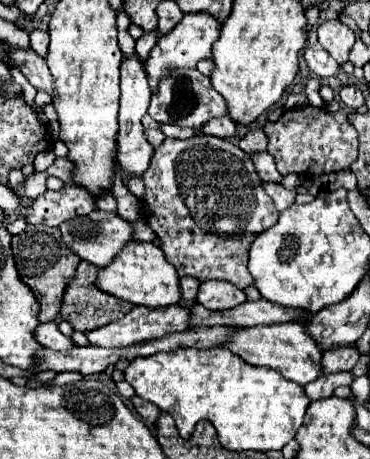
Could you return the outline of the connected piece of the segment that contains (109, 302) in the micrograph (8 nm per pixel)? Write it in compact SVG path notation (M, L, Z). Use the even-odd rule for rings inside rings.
M81 262L77 272L75 272L75 278L69 282L67 290L65 290L65 296L63 296L63 306L61 306L61 314L65 320L69 320L73 324L75 330L79 332L91 332L91 330L97 330L105 324L111 324L111 322L117 322L121 316L125 316L127 312L133 310L133 304L125 302L125 300L117 300L117 296L109 296L107 292L101 292L97 286L95 286L95 278L97 278L97 272L101 268L93 266L93 264L85 264Z

